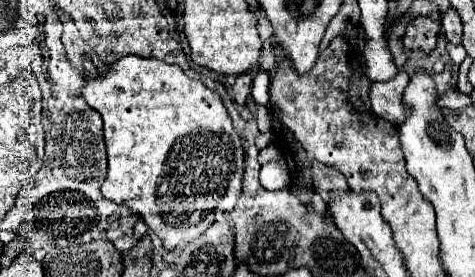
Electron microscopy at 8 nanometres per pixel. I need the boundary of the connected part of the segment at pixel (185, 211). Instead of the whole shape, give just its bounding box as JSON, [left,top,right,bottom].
[82,55,244,251]

